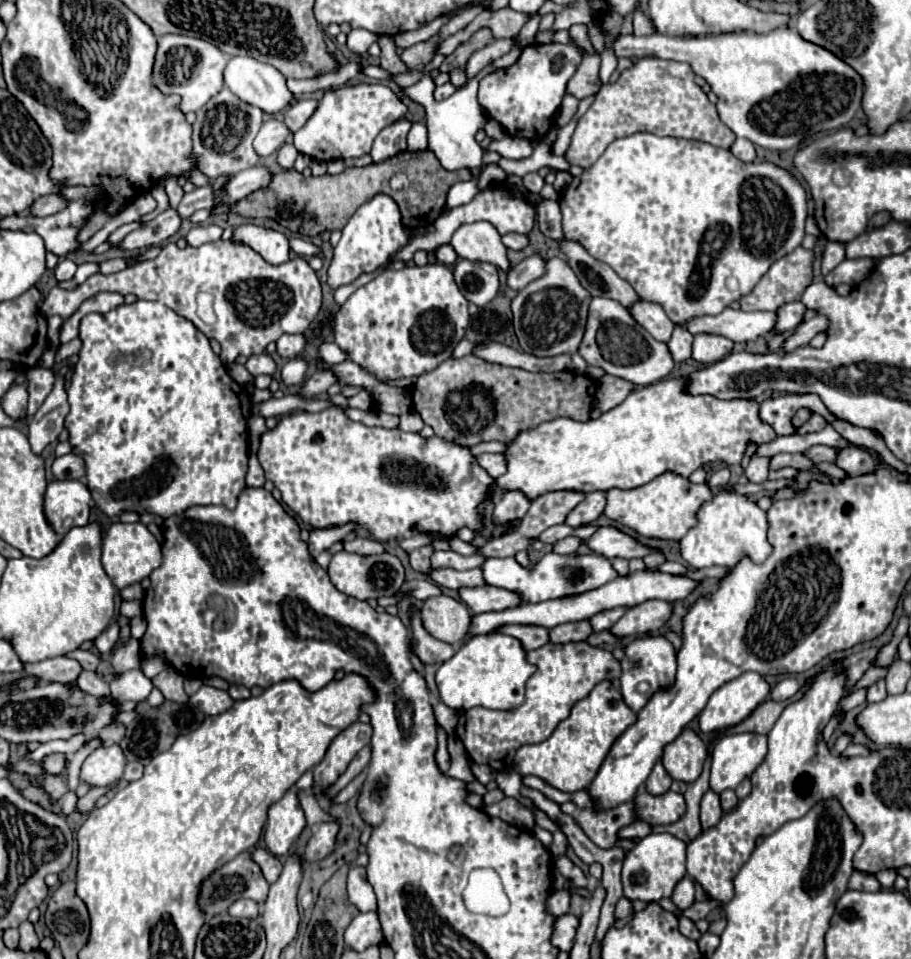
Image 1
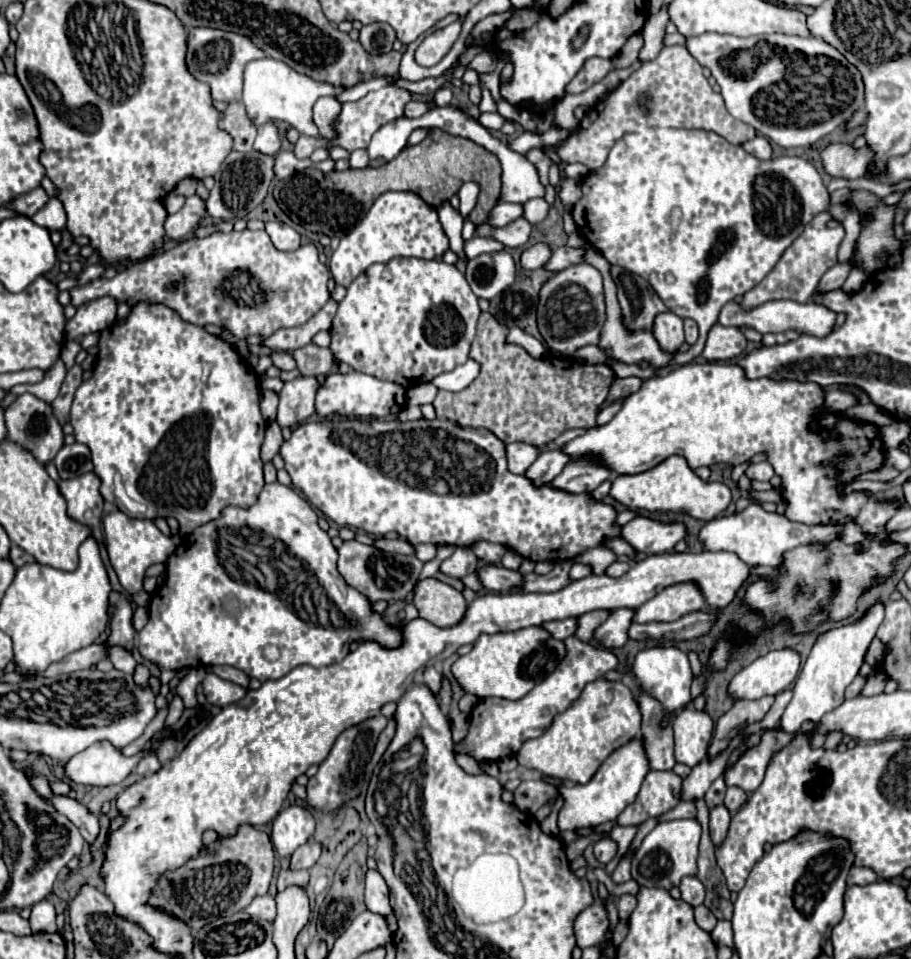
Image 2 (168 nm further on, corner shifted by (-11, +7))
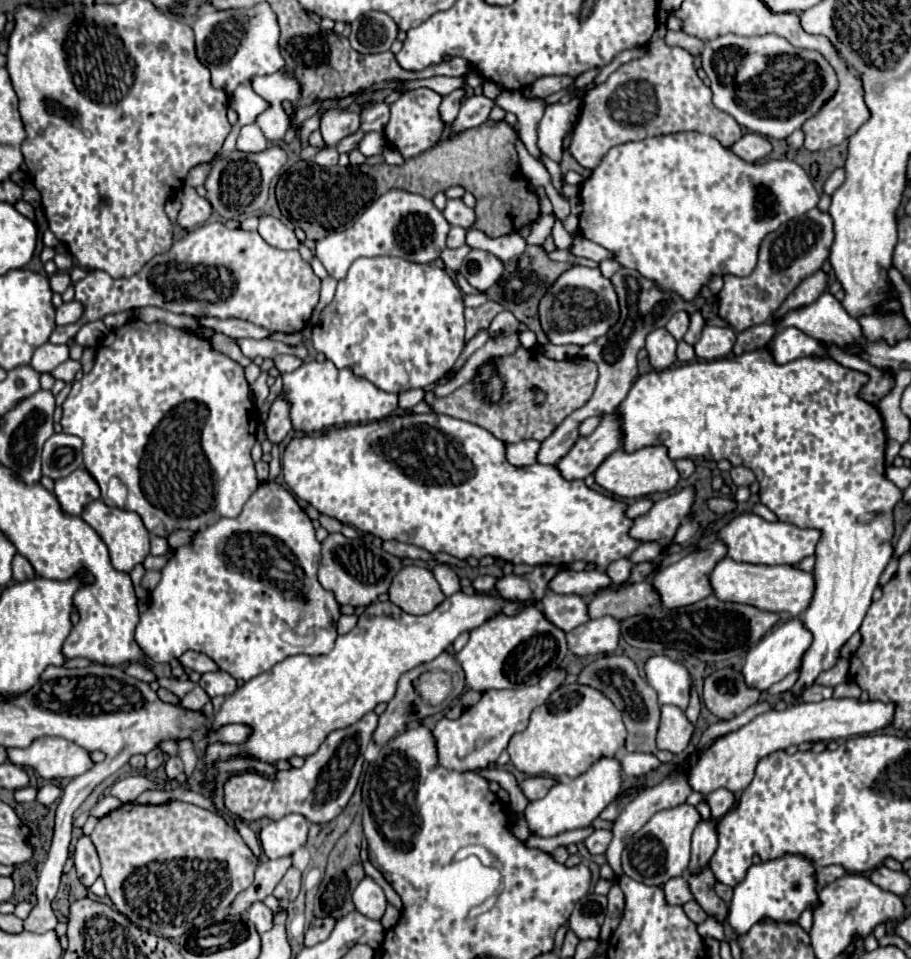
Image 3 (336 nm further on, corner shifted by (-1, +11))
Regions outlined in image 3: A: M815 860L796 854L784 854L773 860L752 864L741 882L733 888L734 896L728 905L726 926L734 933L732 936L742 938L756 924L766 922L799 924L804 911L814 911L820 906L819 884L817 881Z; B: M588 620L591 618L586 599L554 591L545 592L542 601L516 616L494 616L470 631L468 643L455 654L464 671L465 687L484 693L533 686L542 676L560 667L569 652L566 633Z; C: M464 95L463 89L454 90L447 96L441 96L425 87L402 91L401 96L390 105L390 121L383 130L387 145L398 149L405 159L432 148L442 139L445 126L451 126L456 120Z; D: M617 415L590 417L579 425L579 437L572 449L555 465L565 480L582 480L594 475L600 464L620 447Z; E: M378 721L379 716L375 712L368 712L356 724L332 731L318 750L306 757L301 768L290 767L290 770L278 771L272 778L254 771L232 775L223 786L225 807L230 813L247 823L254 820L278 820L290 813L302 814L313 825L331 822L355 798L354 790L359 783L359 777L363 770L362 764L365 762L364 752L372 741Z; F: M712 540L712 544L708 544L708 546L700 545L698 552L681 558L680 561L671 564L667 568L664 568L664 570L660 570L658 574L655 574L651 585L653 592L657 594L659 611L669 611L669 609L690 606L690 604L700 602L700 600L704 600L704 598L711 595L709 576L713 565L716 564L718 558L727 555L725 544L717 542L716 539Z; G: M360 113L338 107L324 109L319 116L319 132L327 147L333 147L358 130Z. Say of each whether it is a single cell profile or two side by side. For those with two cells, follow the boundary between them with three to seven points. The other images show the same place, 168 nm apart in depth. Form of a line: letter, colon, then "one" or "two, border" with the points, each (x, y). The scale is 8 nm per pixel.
A: one
B: two, border (537, 604), (543, 615), (565, 633)
C: two, border (443, 96), (438, 106), (438, 114), (445, 125)
D: two, border (601, 416), (599, 423), (590, 434), (579, 437)
E: one
F: one
G: one

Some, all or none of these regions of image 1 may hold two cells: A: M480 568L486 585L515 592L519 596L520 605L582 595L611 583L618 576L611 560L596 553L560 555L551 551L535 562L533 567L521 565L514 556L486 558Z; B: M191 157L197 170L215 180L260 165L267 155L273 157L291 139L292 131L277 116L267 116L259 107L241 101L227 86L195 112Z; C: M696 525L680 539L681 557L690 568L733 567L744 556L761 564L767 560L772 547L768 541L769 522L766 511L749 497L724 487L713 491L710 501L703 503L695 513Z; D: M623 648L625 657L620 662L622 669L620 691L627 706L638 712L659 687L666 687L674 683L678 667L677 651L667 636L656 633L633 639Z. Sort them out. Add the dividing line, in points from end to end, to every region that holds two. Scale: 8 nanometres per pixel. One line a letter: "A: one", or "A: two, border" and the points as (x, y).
A: one
B: two, border (267, 116), (252, 141), (252, 147), (262, 159)
C: one
D: one

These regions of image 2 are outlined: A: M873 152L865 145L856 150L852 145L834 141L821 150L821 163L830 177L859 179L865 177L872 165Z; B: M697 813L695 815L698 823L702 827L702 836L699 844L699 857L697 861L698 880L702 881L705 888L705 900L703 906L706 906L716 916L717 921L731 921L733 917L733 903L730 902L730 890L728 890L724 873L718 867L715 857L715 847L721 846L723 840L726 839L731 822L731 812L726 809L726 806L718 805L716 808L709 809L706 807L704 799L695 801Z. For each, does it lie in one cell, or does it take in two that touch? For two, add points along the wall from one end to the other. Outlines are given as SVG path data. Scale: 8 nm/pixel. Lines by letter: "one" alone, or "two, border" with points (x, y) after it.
A: one
B: two, border (709, 809), (708, 833), (714, 847)

